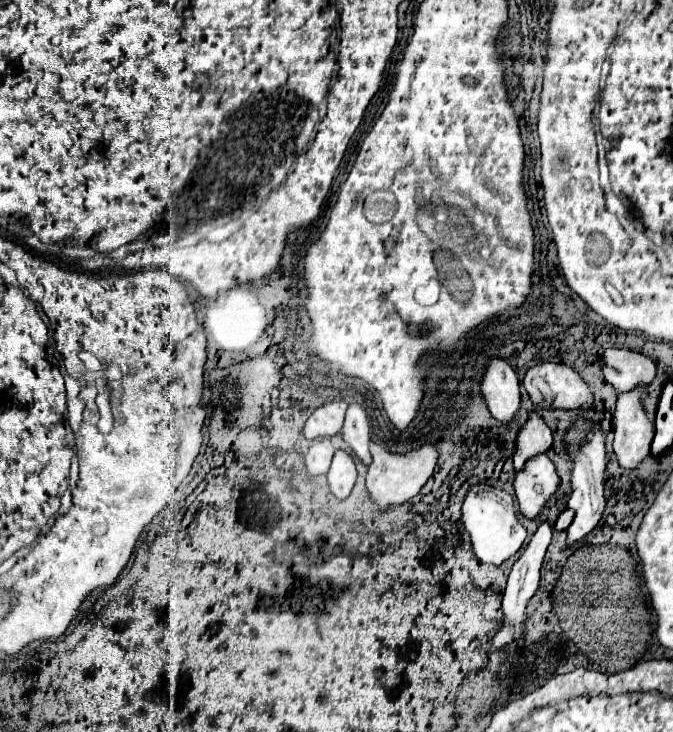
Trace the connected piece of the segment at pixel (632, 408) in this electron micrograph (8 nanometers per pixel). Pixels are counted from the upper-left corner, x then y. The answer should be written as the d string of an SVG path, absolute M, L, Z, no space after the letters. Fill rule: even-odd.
M644 386L618 392L614 412L614 452L624 468L636 468L638 462L650 454L654 424L648 420L642 396Z

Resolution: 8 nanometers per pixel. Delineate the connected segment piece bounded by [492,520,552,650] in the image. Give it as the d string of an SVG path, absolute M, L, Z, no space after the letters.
M548 520L540 522L540 526L536 528L536 532L532 534L530 542L524 546L524 550L520 552L518 560L514 562L514 566L510 568L510 574L508 574L508 584L506 584L506 590L504 590L504 600L502 600L502 610L504 610L504 628L496 634L494 638L494 648L502 648L506 646L508 642L516 640L522 636L522 622L526 620L526 604L528 600L536 594L538 590L538 584L540 584L540 568L542 568L542 560L544 560L544 554L546 554L546 548L550 544L550 538L552 538L552 526Z

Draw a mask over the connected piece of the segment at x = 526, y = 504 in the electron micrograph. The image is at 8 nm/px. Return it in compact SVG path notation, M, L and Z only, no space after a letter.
M546 454L530 458L524 468L516 472L512 482L522 516L534 518L546 504L546 500L556 492L558 484L560 478L552 460Z

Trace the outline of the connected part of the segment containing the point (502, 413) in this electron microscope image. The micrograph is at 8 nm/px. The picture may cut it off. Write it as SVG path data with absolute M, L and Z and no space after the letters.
M488 358L482 368L480 394L492 412L492 416L500 422L510 422L520 404L520 380L512 366L504 358Z

